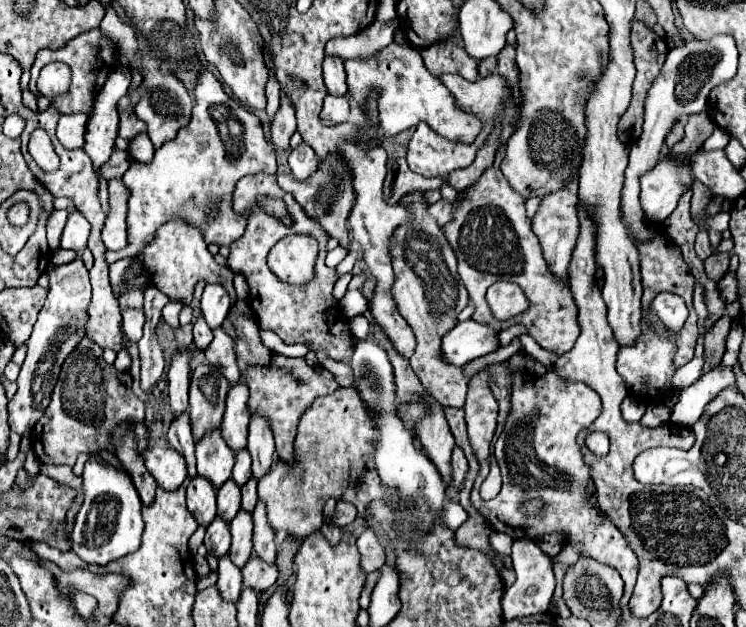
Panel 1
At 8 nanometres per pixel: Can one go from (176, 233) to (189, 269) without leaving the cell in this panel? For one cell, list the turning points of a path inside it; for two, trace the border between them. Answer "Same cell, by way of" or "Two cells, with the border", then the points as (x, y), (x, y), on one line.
Same cell, by way of (188, 245)

